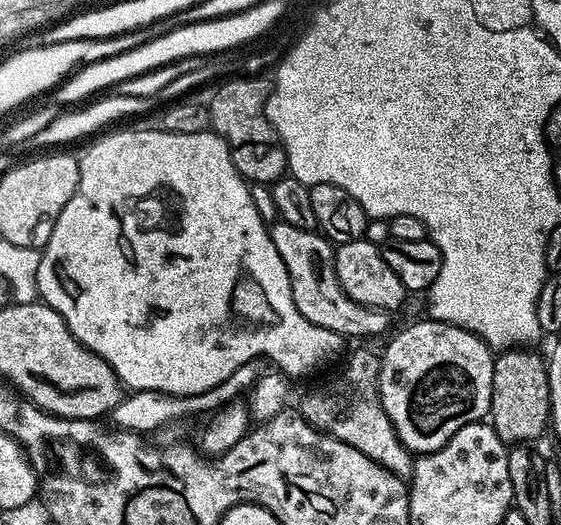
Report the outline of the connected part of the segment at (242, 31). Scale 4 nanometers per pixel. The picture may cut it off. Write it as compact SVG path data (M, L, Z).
M221 16L209 21L187 22L176 29L168 29L164 32L165 34L157 34L154 40L147 41L128 52L122 52L116 56L81 66L80 69L71 74L71 77L65 82L64 88L66 87L67 91L76 97L80 96L81 93L97 94L101 90L111 87L114 81L119 80L119 78L141 74L149 66L179 56L180 53L199 52L203 48L220 48L220 45L232 44L232 41L238 41L240 37L248 37L248 33L252 33L250 21L256 21L256 17L229 18Z

